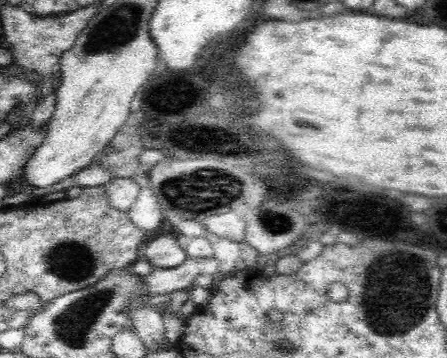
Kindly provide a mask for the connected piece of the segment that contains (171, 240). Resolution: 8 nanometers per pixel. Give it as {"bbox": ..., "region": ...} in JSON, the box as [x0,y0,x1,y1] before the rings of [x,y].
{"bbox":[144,235,188,269],"region":[[[164,235],[148,242],[144,254],[150,265],[160,269],[176,267],[188,258],[186,251],[179,247],[177,238],[172,235]]]}

